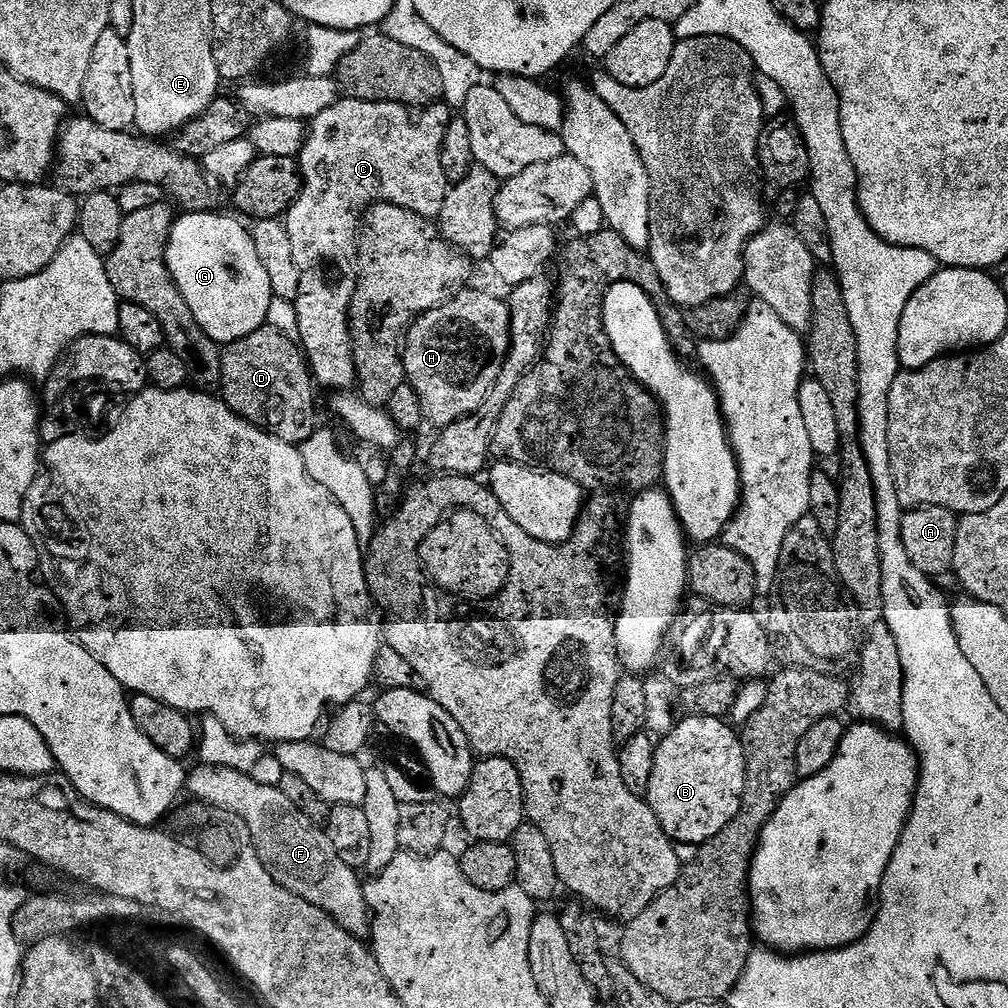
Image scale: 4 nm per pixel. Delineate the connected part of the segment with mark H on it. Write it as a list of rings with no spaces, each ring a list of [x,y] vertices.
[[[465,290],[442,306],[422,314],[408,328],[402,340],[404,358],[404,375],[406,382],[418,394],[418,402],[422,404],[424,424],[433,424],[436,430],[458,422],[462,417],[476,412],[478,406],[490,394],[494,382],[508,356],[510,338],[510,318],[507,303],[488,292],[472,292]]]

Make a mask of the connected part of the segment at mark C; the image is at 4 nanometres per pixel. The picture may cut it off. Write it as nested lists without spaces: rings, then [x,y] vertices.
[[[347,98],[337,99],[334,106],[322,110],[310,121],[310,127],[307,129],[304,145],[298,157],[300,165],[301,186],[298,198],[286,213],[286,227],[290,234],[290,247],[294,249],[294,266],[298,266],[298,298],[295,300],[296,313],[298,314],[298,343],[306,353],[306,359],[312,374],[312,379],[321,389],[334,388],[333,390],[348,390],[356,384],[356,367],[352,357],[352,339],[348,329],[348,311],[352,295],[356,289],[354,283],[354,265],[356,263],[356,242],[358,239],[358,225],[366,211],[373,202],[382,204],[393,204],[402,206],[419,216],[429,218],[439,217],[442,210],[442,202],[446,202],[446,194],[450,187],[446,178],[446,170],[442,170],[442,138],[446,134],[446,126],[454,118],[453,109],[449,108],[444,102],[437,102],[427,105],[419,111],[413,110],[406,104],[391,104],[390,102],[366,102],[365,100],[350,100]]]

